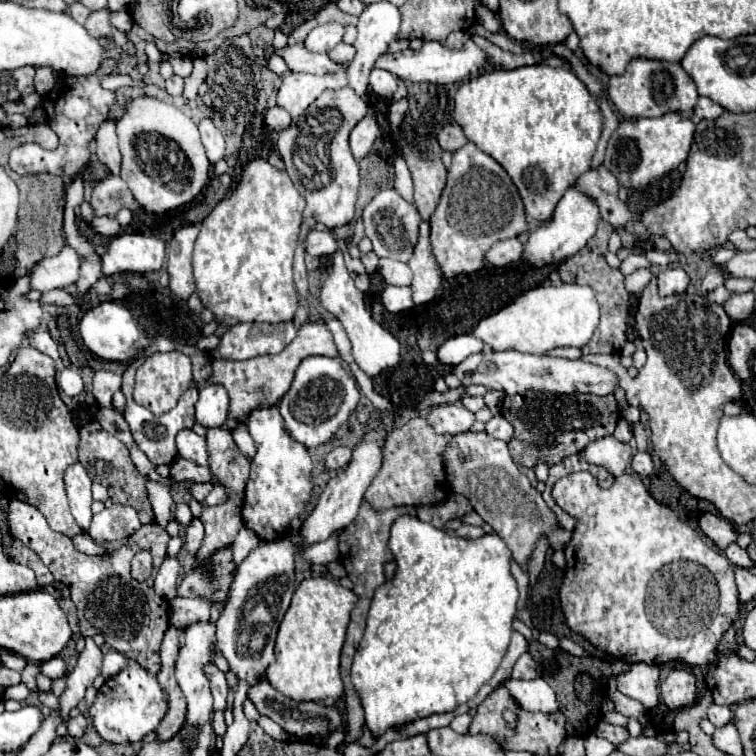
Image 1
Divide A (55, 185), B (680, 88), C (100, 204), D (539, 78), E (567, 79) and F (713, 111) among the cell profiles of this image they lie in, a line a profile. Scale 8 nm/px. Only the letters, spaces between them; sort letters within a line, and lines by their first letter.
A
B
C
D E
F

